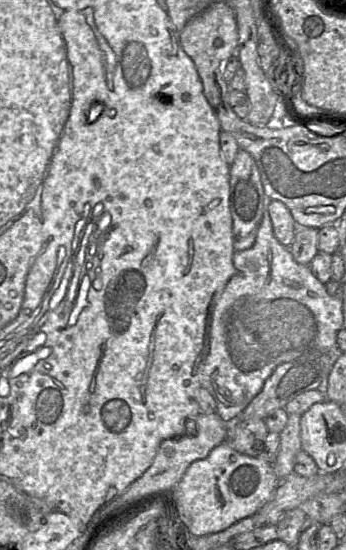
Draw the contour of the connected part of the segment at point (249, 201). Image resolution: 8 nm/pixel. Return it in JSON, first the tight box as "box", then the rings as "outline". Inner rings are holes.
{"box":[230,149,268,251],"outline":[[[239,149],[234,162],[230,165],[230,211],[233,223],[233,247],[235,251],[246,250],[253,246],[261,224],[268,197],[265,195],[257,164],[244,149]]]}

